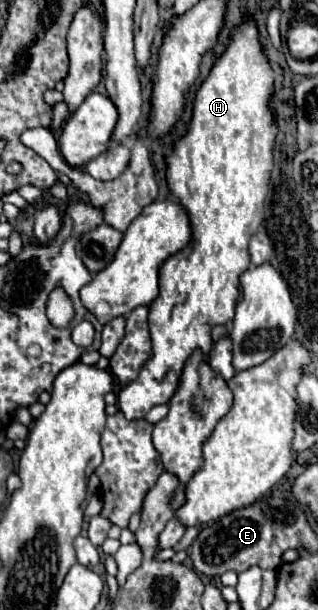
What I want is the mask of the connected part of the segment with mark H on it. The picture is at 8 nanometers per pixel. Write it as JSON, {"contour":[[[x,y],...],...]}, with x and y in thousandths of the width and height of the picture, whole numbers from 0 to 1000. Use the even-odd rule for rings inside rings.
{"contour":[[[770,34],[733,57],[726,77],[682,97],[657,126],[638,133],[613,156],[607,195],[588,221],[550,238],[544,251],[525,257],[525,303],[557,326],[582,336],[601,372],[607,395],[557,418],[531,421],[506,438],[506,480],[469,503],[469,543],[475,543],[475,585],[450,598],[437,618],[381,638],[374,670],[412,687],[450,687],[475,667],[531,661],[588,589],[613,579],[638,579],[638,592],[657,592],[670,569],[664,539],[676,533],[714,533],[739,520],[739,497],[752,493],[752,451],[783,438],[783,392],[824,369],[830,333],[852,310],[852,277],[858,277],[858,238],[871,208],[858,205],[858,185],[846,179],[846,159],[858,152],[858,116],[840,93],[821,84],[808,64],[808,44],[796,34]]]}

